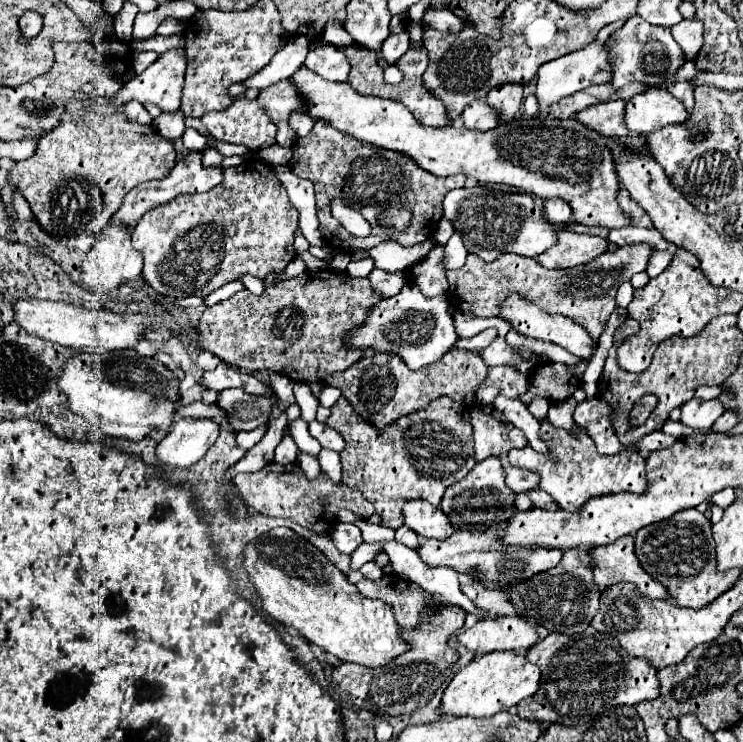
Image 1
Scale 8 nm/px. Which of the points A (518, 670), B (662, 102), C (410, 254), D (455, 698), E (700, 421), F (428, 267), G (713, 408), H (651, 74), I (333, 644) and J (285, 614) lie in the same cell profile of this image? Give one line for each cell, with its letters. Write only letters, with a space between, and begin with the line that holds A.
A D
B
C
E G
F
H
I J

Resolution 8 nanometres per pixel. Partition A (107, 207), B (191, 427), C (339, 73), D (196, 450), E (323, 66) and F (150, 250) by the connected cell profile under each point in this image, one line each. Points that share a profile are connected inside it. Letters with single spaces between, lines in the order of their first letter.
A
B D
C E
F

